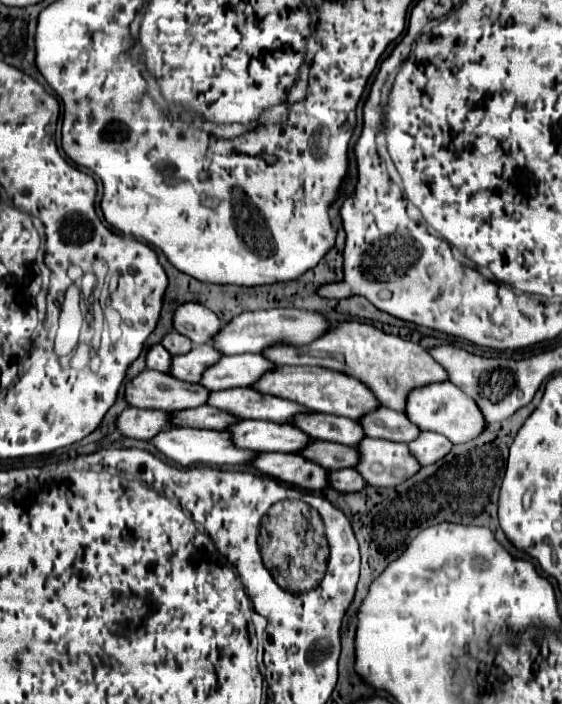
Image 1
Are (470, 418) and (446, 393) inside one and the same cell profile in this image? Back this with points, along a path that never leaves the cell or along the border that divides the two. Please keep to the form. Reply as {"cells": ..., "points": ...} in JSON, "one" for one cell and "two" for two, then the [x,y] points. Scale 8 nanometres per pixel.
{"cells":"one","points":[[457,407]]}

